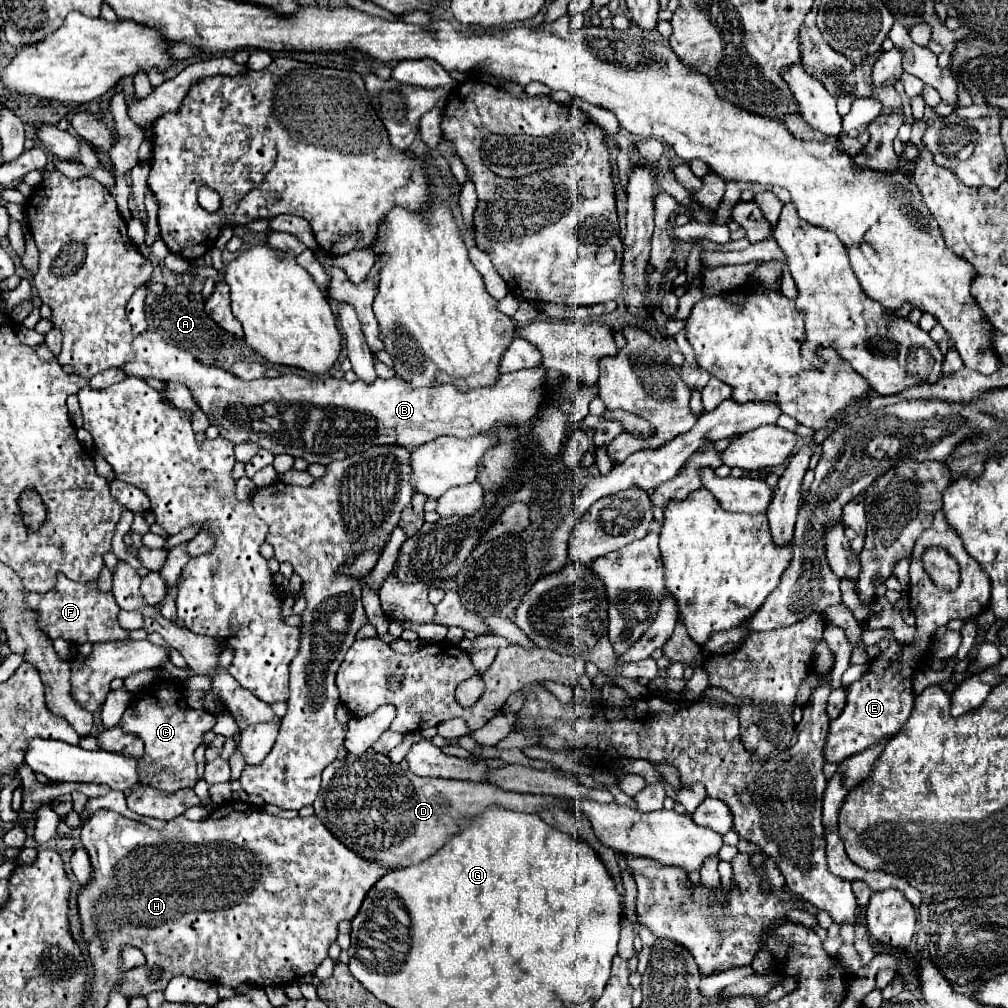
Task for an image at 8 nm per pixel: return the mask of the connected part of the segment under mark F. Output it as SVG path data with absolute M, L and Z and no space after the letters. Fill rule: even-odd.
M57 575L57 583L53 591L47 593L31 593L25 591L23 603L29 611L37 615L39 629L51 639L65 639L69 643L105 643L105 641L121 641L129 637L129 631L123 629L117 621L117 613L121 611L111 591L99 591L97 579L91 583L77 583L67 579L65 575Z

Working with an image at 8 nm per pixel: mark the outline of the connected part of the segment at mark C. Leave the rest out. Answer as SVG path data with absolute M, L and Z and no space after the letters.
M159 683L159 685L149 687L147 691L143 691L133 701L133 705L127 707L119 725L125 731L135 733L143 739L143 743L145 743L143 759L149 759L149 763L157 763L157 767L159 767L157 771L161 771L161 775L149 775L149 783L145 783L145 785L153 785L167 793L173 793L183 787L195 787L195 783L197 783L195 765L197 763L193 759L193 751L201 743L203 733L213 729L213 715L209 711L191 709L187 705L183 693L175 685Z

